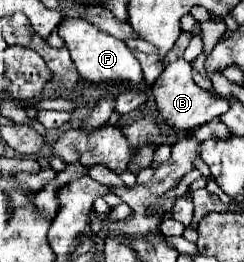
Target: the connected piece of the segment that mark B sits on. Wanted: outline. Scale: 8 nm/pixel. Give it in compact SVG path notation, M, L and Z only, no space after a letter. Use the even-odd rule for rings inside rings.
M177 59L163 69L159 79L153 83L153 97L163 123L175 131L193 131L227 111L227 99L221 99L195 85L191 77L191 63L185 59Z

